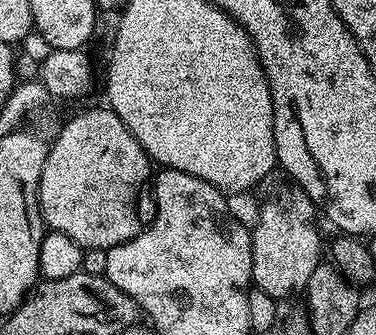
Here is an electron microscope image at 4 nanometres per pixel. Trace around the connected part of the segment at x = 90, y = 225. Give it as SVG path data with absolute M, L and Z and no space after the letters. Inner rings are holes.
M110 107L87 108L63 124L63 129L50 141L47 157L39 179L39 214L50 231L69 234L73 242L84 248L109 249L132 240L140 231L139 216L135 213L135 199L139 187L148 183L153 161L133 134Z

